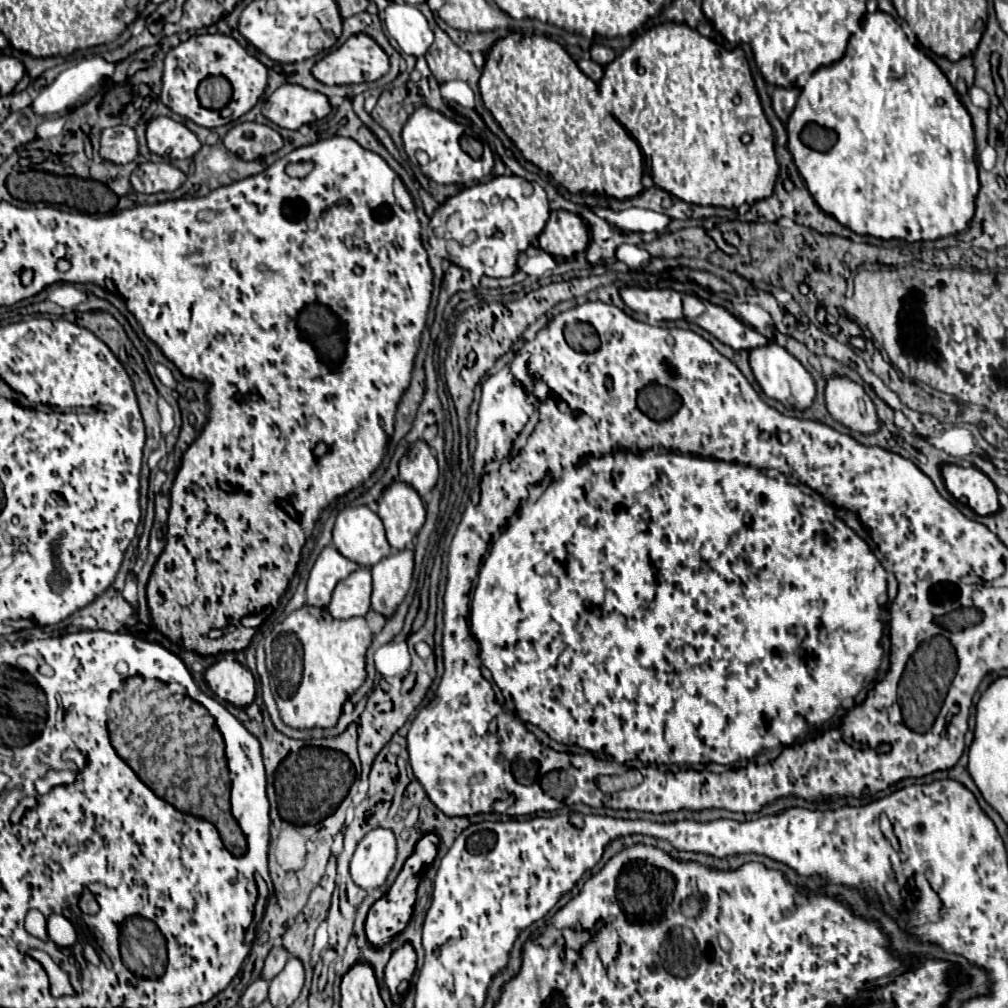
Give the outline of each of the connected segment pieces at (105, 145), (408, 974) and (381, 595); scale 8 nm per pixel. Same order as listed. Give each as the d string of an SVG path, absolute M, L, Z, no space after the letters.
M117 125L111 129L105 129L101 133L101 149L99 155L105 161L125 165L131 163L137 157L137 139L135 131L127 125Z
M407 943L403 945L399 951L395 951L385 967L385 983L391 995L391 1003L399 1005L401 997L397 993L397 987L401 981L411 981L415 971L415 951L413 947Z
M395 549L371 567L373 595L371 607L381 615L391 615L409 591L413 577L413 549Z

